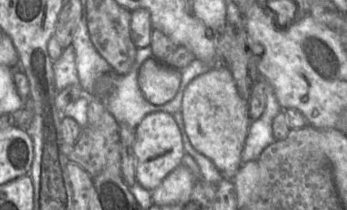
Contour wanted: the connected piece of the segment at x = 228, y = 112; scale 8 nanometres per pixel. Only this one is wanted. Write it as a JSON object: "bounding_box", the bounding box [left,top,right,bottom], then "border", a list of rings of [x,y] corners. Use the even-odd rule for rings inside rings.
{"bounding_box":[180,65,252,179],"border":[[[217,65],[194,78],[184,91],[180,111],[193,148],[208,157],[225,178],[232,179],[242,165],[241,155],[252,120],[248,103],[239,94],[230,71]]]}

